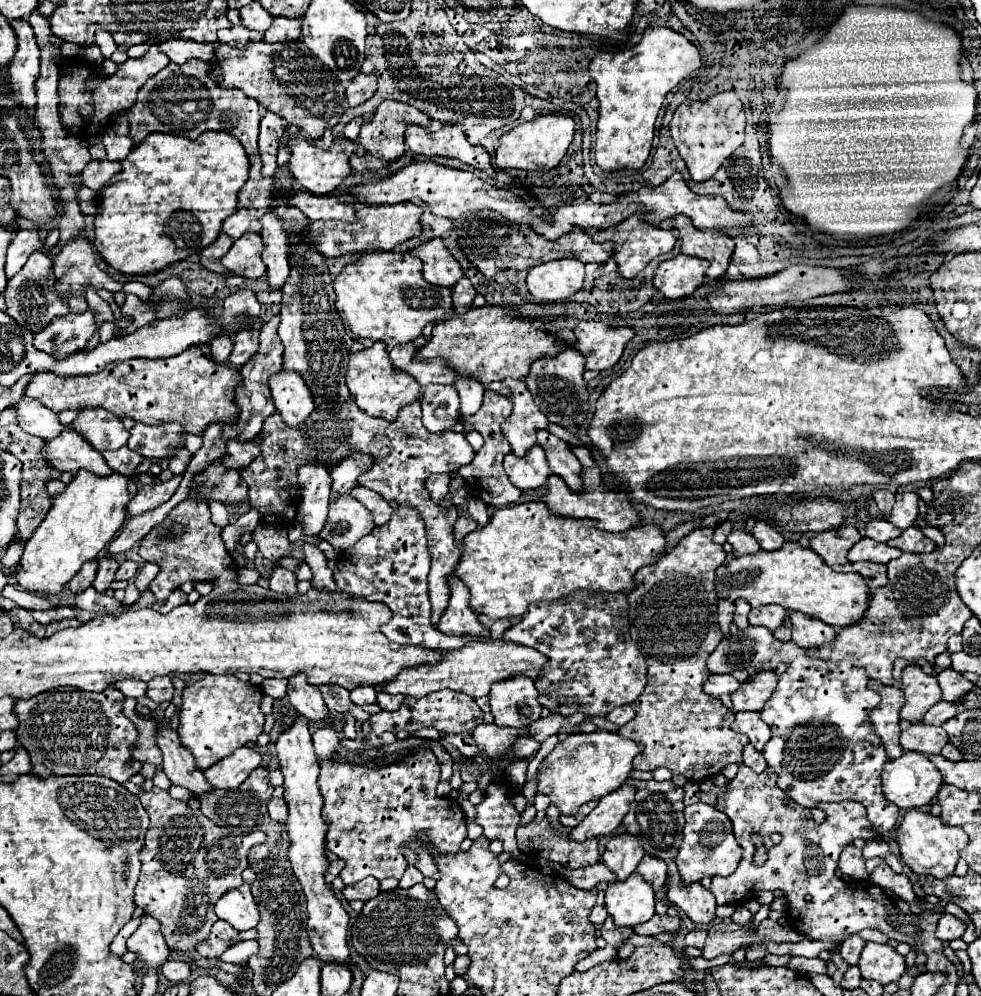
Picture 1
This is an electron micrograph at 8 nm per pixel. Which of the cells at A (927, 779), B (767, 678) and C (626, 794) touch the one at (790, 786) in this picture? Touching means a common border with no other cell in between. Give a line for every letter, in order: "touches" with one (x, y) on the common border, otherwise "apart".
A: touches (882, 790)
B: touches (770, 695)
C: apart

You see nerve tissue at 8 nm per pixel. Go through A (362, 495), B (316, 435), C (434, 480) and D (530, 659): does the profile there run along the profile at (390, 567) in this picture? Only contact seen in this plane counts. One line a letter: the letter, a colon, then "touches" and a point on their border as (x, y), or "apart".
A: touches (387, 521)
B: touches (430, 557)
C: apart
D: touches (461, 647)

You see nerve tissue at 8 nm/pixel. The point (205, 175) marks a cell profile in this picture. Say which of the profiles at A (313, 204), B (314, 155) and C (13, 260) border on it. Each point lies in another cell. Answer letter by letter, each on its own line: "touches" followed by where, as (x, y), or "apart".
A: apart
B: apart
C: apart

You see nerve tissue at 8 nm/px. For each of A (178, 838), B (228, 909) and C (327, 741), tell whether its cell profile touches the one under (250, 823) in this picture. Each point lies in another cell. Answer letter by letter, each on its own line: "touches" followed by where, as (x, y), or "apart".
A: touches (229, 830)
B: apart
C: apart

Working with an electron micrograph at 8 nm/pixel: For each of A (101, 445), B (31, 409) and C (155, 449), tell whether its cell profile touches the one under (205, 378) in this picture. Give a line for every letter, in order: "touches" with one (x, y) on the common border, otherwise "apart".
A: touches (104, 409)
B: touches (41, 403)
C: touches (163, 421)

